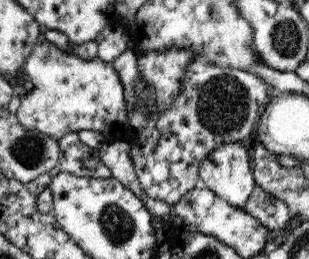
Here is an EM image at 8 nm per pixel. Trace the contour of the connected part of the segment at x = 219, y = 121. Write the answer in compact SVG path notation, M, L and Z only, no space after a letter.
M196 58L181 84L180 94L174 102L157 117L148 118L147 126L140 135L130 136L130 156L142 188L152 200L160 199L169 205L178 202L190 188L200 185L201 162L223 144L243 142L254 132L254 126L261 119L265 106L271 97L268 83L250 72L234 67L220 67L203 58Z

